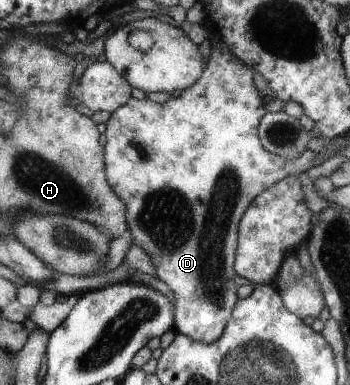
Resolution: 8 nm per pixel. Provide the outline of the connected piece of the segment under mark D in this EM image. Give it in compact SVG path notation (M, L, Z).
M205 18L205 22L209 28L209 39L212 42L212 47L208 61L206 62L206 68L200 80L193 86L190 86L189 89L181 91L178 98L170 98L163 104L155 103L147 97L144 99L134 99L131 97L125 105L121 105L110 114L110 117L106 120L104 136L107 141L107 178L110 185L117 192L118 197L126 203L126 222L129 224L132 242L150 255L150 259L155 265L154 275L161 282L165 282L171 288L171 292L174 292L175 332L189 335L192 339L199 342L210 343L215 342L225 332L225 328L234 314L236 305L241 300L232 278L237 276L234 266L238 248L238 226L241 224L241 218L245 216L246 210L254 202L254 198L265 189L283 180L287 175L300 175L313 166L319 166L326 158L319 158L313 151L309 150L305 151L298 159L288 161L265 150L260 141L258 126L261 117L267 113L265 105L269 101L261 96L261 92L257 90L257 86L253 81L253 68L234 55L234 52L227 46L227 43L221 40L217 28L211 24L209 19Z

